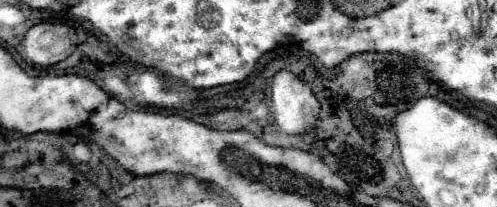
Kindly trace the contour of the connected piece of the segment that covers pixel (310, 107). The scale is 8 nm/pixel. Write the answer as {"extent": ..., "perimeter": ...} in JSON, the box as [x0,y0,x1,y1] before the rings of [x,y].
{"extent":[272,70,320,134],"perimeter":[[[280,70],[272,82],[272,114],[282,132],[304,134],[316,128],[320,102],[306,82]]]}

